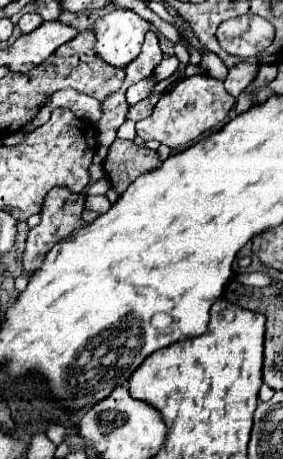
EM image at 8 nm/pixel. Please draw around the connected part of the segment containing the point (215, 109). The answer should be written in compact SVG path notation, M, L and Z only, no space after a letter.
M194 75L182 79L182 83L176 83L168 93L162 95L158 105L154 107L154 113L146 121L136 123L136 133L144 141L156 139L170 149L178 151L202 137L204 133L212 131L218 123L222 123L230 109L234 107L234 97L230 97L224 89L222 81L216 81L206 75Z

